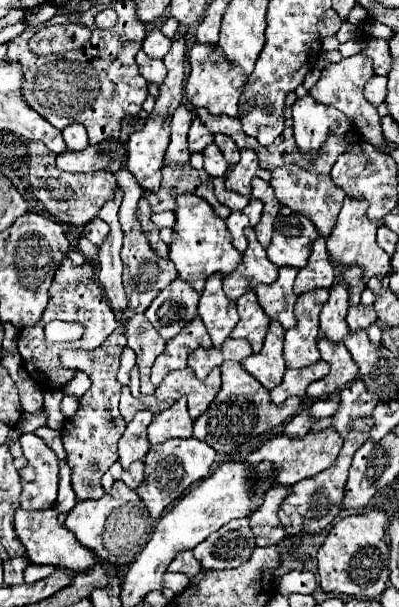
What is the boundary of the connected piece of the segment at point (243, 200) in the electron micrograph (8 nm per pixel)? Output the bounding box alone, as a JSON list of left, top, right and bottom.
[214,178,250,210]

